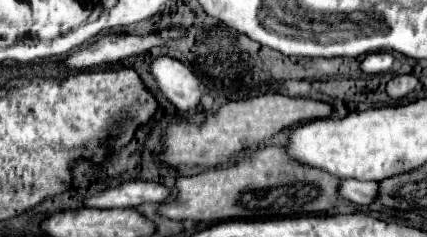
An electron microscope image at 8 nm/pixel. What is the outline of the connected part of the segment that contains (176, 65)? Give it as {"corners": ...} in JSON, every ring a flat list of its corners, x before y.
{"corners":[[161,56,151,62,151,74,157,78,161,92,179,110,195,110,203,98,201,80,179,60]]}

